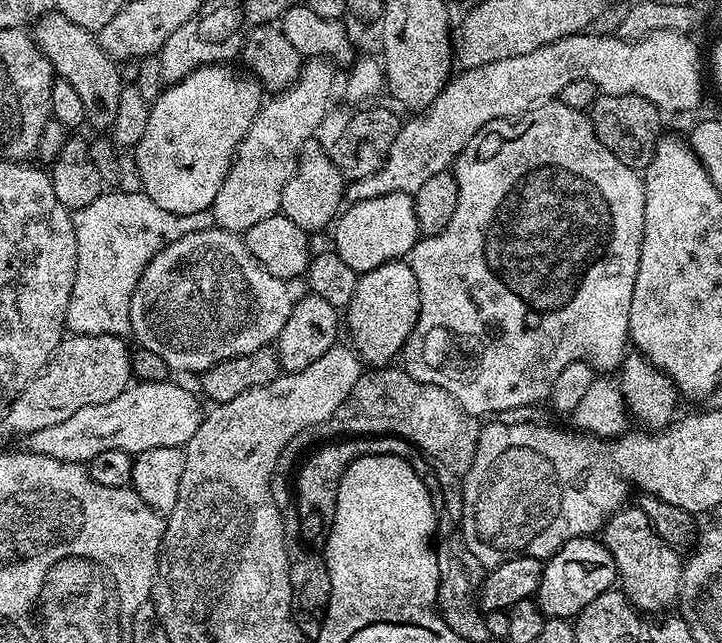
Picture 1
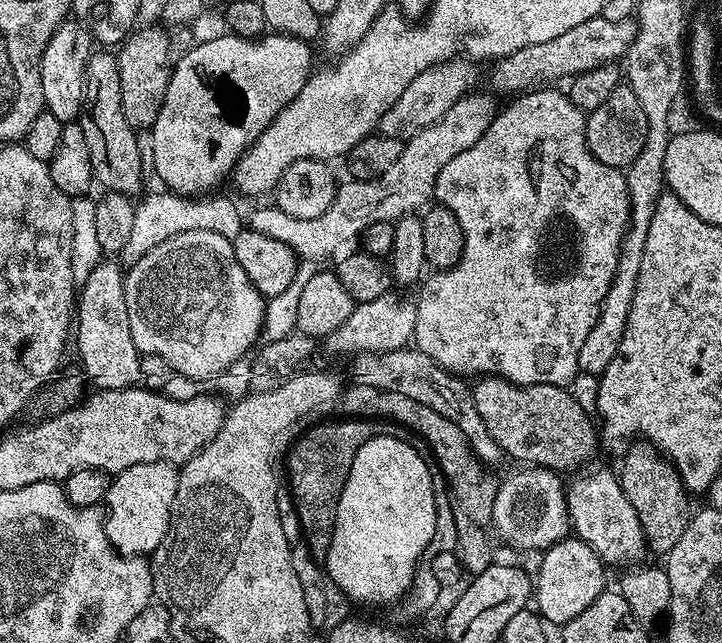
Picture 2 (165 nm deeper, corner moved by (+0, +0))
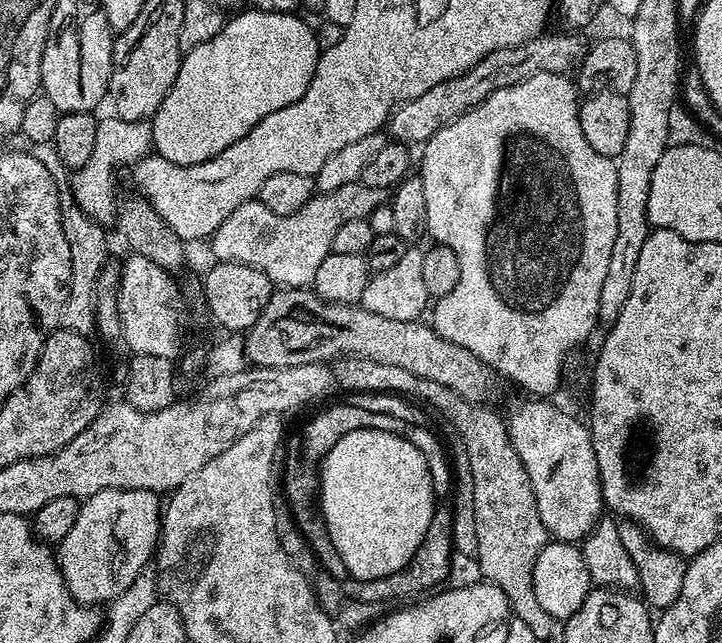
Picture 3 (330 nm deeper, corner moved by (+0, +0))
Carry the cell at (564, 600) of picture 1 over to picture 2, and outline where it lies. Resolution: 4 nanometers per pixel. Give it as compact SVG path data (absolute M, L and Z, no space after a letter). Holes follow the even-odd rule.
M565 538L553 544L539 557L540 569L534 572L534 608L549 625L569 624L594 598L605 592L606 565L590 545L575 538Z

